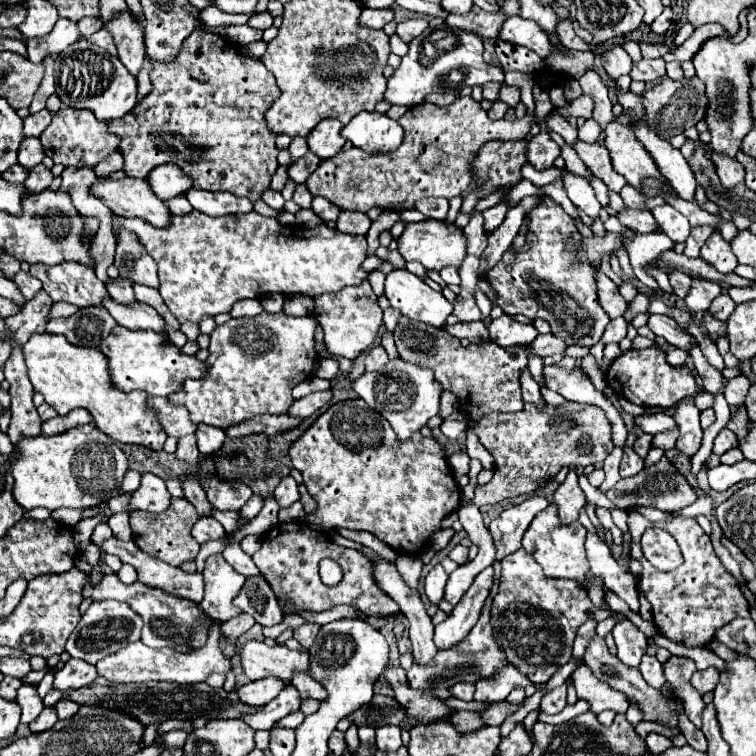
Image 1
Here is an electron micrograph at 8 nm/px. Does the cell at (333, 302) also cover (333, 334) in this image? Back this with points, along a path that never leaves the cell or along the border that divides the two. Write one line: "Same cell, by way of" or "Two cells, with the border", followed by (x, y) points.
Same cell, by way of (336, 321)

